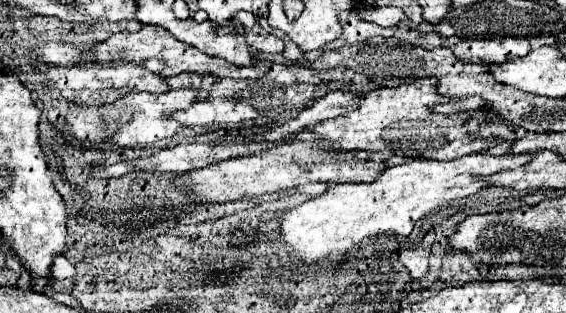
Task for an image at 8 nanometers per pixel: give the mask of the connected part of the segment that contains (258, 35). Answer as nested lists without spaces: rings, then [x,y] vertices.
[[[255,25],[247,33],[247,41],[249,41],[249,47],[253,49],[253,53],[283,53],[283,41],[277,39],[275,35],[267,33],[259,25]]]

